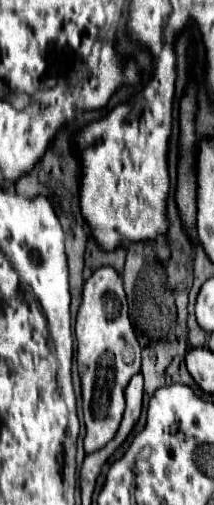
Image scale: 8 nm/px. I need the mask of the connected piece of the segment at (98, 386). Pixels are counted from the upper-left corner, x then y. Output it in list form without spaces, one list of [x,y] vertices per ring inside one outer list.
[[[99,267],[83,287],[83,303],[75,323],[77,363],[83,385],[83,421],[87,425],[85,451],[103,449],[117,433],[125,411],[125,387],[141,371],[141,347],[129,319],[123,277],[113,267]]]

